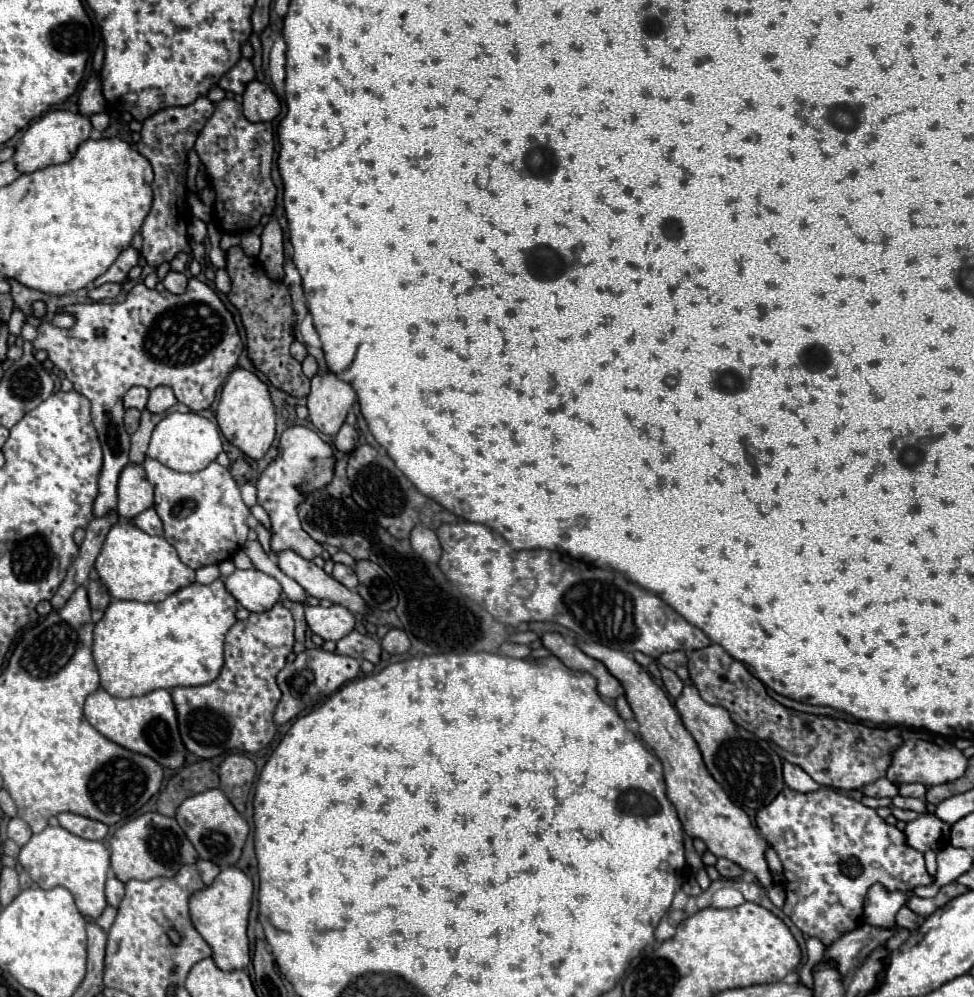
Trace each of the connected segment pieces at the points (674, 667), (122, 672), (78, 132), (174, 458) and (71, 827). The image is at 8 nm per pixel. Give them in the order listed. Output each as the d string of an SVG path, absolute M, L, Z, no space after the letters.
M673 651L673 653L665 653L659 657L659 663L667 669L671 669L673 673L677 673L677 677L687 683L689 681L689 671L687 671L687 655L683 651Z
M221 579L209 585L191 583L159 603L141 601L111 601L103 619L95 625L93 659L101 675L101 687L113 697L135 697L155 689L207 685L219 677L223 667L223 639L237 623L237 599L225 589Z
M53 109L31 123L31 127L25 131L25 135L15 151L13 161L21 173L33 173L37 169L49 167L49 165L67 163L75 155L77 147L89 139L91 129L93 127L91 127L91 121L87 115L71 113L65 109Z
M179 411L169 413L155 425L147 449L147 455L151 459L161 461L163 465L175 471L201 471L211 461L215 461L219 453L221 453L221 437L217 425L211 423L207 417L201 417L199 413L179 413Z
M61 813L57 819L59 819L61 827L65 827L67 831L71 831L73 835L83 837L83 839L103 839L109 831L109 827L105 823L77 815L77 813Z

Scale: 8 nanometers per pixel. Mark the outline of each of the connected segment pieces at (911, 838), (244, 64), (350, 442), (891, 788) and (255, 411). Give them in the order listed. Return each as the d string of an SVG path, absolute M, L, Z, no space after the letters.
M927 813L907 823L905 837L907 837L907 843L921 853L929 849L941 851L941 847L949 845L949 829L951 827L947 823L937 819L933 813Z
M241 57L221 79L219 79L219 87L223 91L231 91L231 93L243 93L245 85L249 81L255 79L255 69L251 59Z
M345 423L339 429L339 433L333 437L333 443L339 451L353 451L357 447L357 431Z
M881 777L873 785L861 787L859 791L863 795L869 795L869 797L895 797L897 795L897 785L895 783L889 783L885 777Z
M243 367L233 369L221 389L217 425L231 445L239 447L249 459L260 460L275 439L275 405L271 401L267 383Z

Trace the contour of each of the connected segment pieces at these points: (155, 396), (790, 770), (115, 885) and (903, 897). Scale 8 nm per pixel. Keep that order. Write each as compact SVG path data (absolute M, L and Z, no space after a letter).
M161 385L161 387L155 387L149 395L149 403L147 403L147 409L151 413L163 413L167 411L171 405L177 403L177 397L173 395L173 389L167 387L167 385Z
M783 763L783 779L787 783L789 789L795 789L795 791L801 791L801 793L809 793L809 791L817 791L819 785L797 765L793 763Z
M111 875L111 877L107 879L107 883L105 883L105 897L107 897L107 903L113 905L113 907L117 907L117 905L121 903L123 895L125 895L123 883L121 883L115 875Z
M875 883L865 899L863 921L877 927L895 927L897 911L913 897L913 891L889 891L885 885Z

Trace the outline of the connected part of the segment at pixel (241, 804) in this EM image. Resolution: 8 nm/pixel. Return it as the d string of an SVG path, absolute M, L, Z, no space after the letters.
M239 753L225 757L225 761L219 767L221 791L233 803L233 807L237 807L239 813L245 811L245 803L255 779L255 771L257 771L255 763Z

